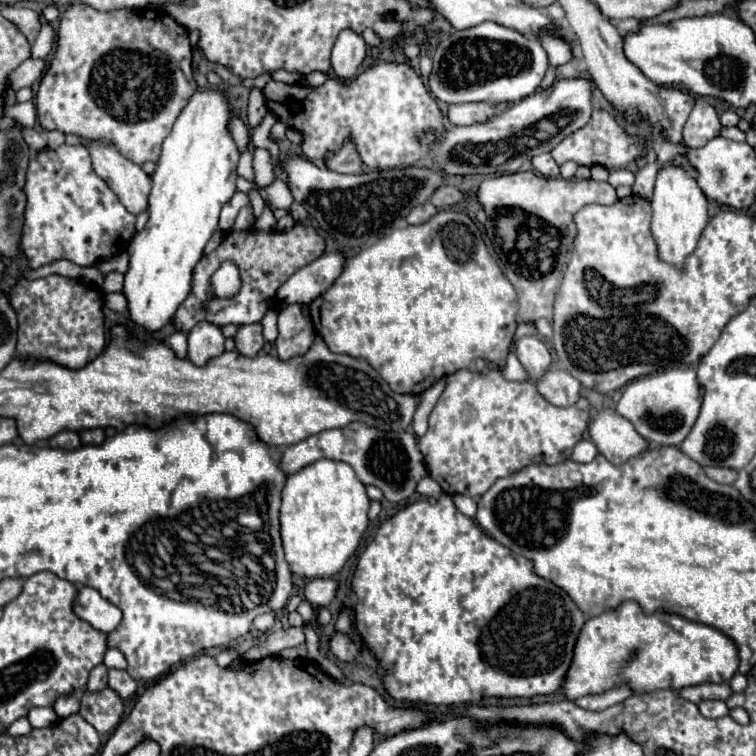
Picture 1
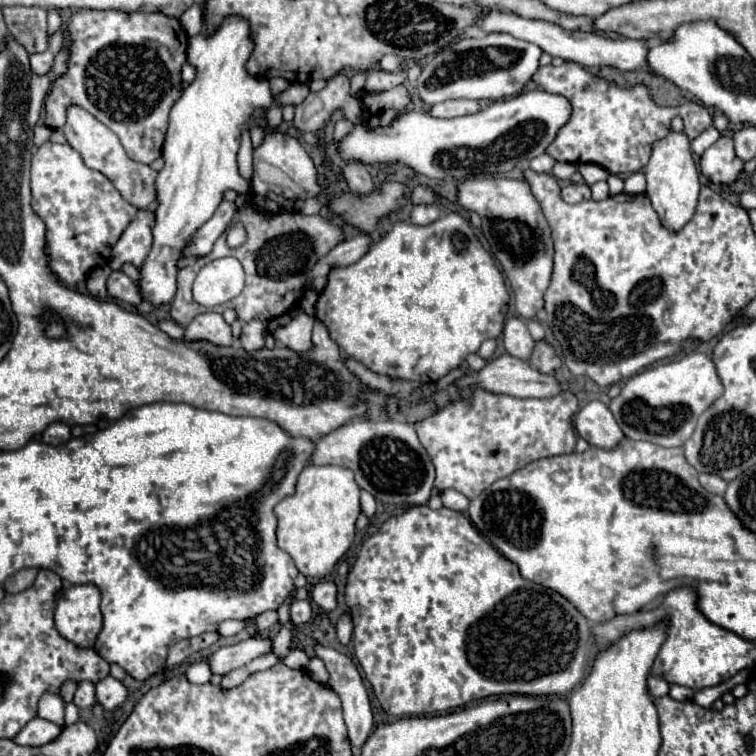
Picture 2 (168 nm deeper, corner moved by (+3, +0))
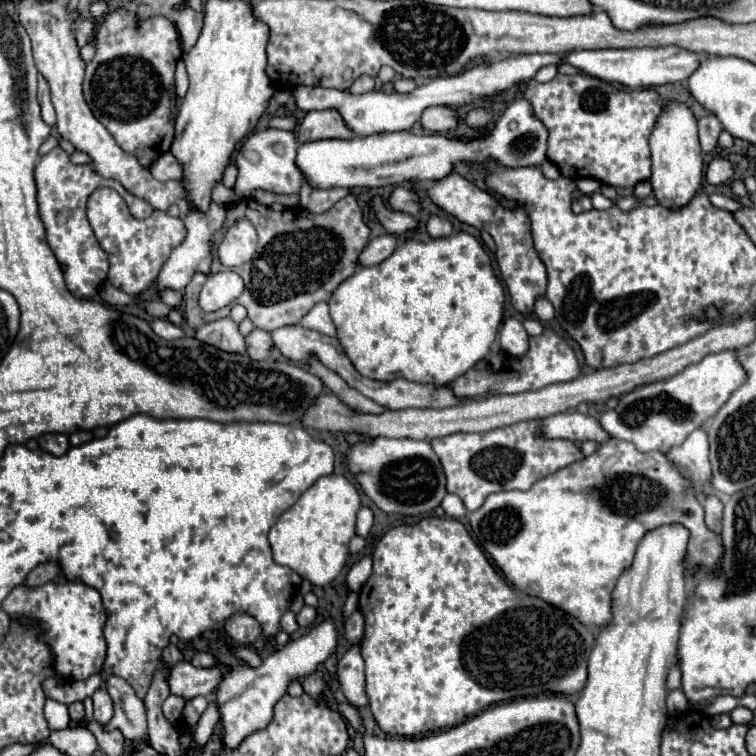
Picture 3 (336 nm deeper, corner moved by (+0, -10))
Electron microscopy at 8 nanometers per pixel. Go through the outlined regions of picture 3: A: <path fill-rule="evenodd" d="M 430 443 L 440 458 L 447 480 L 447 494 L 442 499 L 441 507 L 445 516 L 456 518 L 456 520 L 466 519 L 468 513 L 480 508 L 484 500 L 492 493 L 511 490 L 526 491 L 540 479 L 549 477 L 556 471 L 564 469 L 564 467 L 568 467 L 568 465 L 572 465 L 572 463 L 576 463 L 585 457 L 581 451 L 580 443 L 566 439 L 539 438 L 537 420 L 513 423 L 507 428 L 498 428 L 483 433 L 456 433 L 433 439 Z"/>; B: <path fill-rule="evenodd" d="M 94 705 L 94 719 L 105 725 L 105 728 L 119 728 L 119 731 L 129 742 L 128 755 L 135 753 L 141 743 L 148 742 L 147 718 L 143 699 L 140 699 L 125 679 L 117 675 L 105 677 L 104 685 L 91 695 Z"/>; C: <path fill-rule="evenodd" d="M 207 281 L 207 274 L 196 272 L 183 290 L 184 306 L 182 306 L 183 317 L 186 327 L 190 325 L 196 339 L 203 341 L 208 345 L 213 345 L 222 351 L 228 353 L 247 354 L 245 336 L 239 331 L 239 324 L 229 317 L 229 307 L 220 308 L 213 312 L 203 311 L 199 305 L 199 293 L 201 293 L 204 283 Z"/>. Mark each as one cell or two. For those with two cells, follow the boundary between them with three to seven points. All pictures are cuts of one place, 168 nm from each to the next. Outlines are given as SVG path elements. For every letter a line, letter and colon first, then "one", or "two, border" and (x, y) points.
A: two, border (447, 494), (455, 494), (468, 512)
B: two, border (104, 685), (104, 689), (111, 698), (113, 706), (113, 714), (105, 726)
C: two, border (227, 315), (206, 322), (193, 331)

